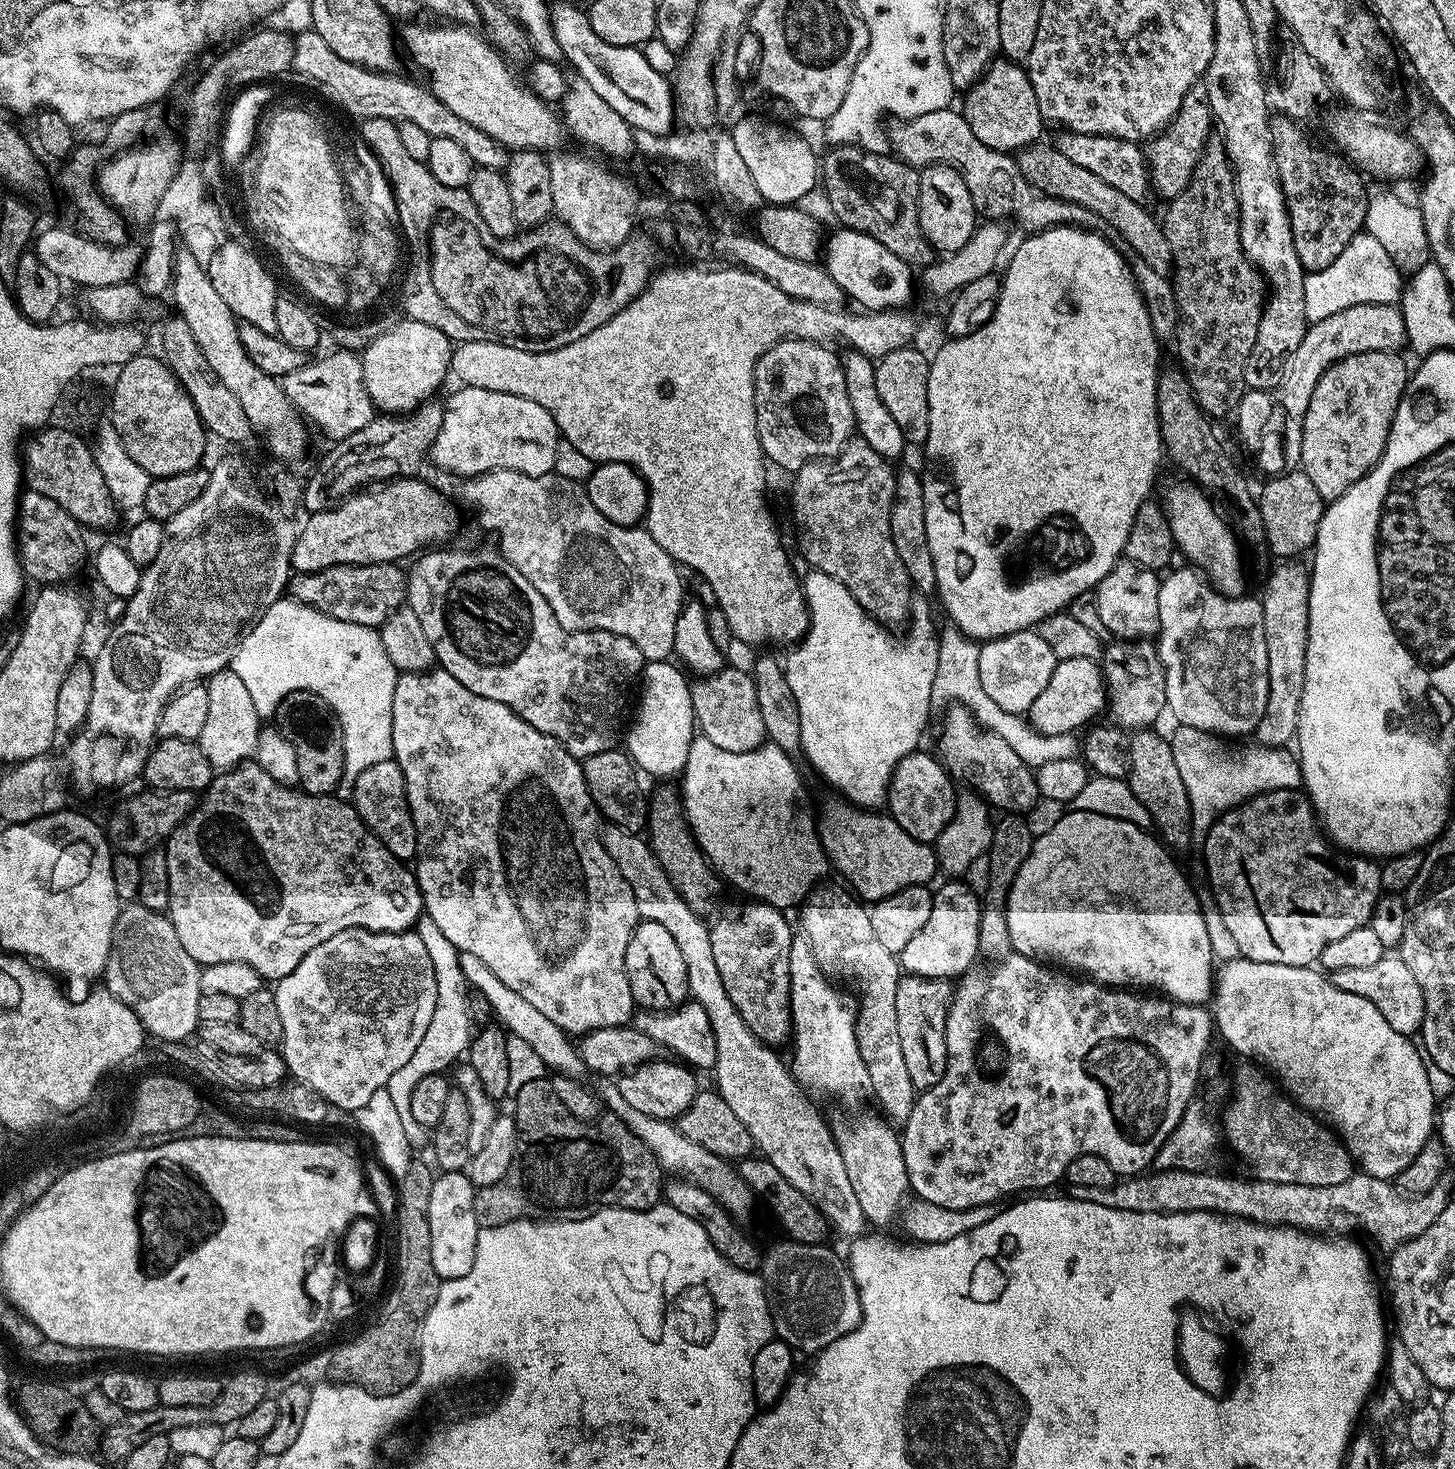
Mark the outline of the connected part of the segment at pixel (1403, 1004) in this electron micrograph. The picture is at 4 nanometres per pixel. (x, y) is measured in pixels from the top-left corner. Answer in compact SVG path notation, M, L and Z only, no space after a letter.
M1385 954L1374 966L1349 966L1346 970L1331 973L1331 982L1338 990L1346 990L1346 994L1358 994L1358 998L1366 998L1378 1006L1382 1018L1398 1030L1398 1034L1409 1038L1415 1037L1423 1029L1426 1002L1422 994L1422 986L1418 986L1418 978L1410 974L1410 966L1400 960L1399 955Z

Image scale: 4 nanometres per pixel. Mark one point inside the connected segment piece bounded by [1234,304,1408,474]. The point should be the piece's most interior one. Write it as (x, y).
(1270, 421)

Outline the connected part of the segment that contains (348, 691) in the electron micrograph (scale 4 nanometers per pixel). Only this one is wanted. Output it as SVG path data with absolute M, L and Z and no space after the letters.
M281 598L264 609L260 619L245 632L231 658L230 667L238 678L242 678L254 702L254 710L258 710L262 718L275 713L285 692L306 690L321 696L342 726L345 781L355 781L359 772L366 770L366 766L374 766L374 762L393 759L392 699L398 669L390 662L375 627L342 622L293 598Z

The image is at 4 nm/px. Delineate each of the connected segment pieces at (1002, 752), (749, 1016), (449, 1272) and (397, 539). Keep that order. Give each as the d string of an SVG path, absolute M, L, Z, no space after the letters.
M955 702L949 703L948 708L944 712L944 717L940 720L940 733L936 736L936 749L934 755L940 764L947 770L948 775L953 781L960 782L960 779L972 780L972 784L977 793L993 809L1001 808L999 811L1004 814L1024 814L1027 808L1032 808L1036 804L1036 800L1041 799L1040 791L1036 785L1036 773L1026 762L1022 762L1022 758L1018 758L1018 754L1014 754L1014 750L1010 750L1009 744L1002 738L998 738L998 734L987 730L978 730L976 719L972 716L969 708Z
M757 898L740 899L744 900L736 900L733 904L721 903L715 909L716 917L708 924L710 950L714 954L718 974L722 974L722 986L750 1034L769 1046L789 1043L792 1032L792 976L788 963L792 957L794 933L781 909Z
M467 1171L440 1172L430 1186L430 1206L428 1207L428 1226L430 1228L430 1262L440 1275L441 1281L451 1282L454 1278L462 1278L470 1274L470 1266L474 1266L476 1239L481 1227L476 1223L474 1214L474 1198L476 1193L468 1178Z
M416 479L386 480L345 496L335 506L311 513L296 532L292 547L293 569L302 573L322 571L339 564L400 562L403 556L411 557L424 544L428 545L422 547L444 542L440 540L450 537L456 528L453 501L426 481Z

